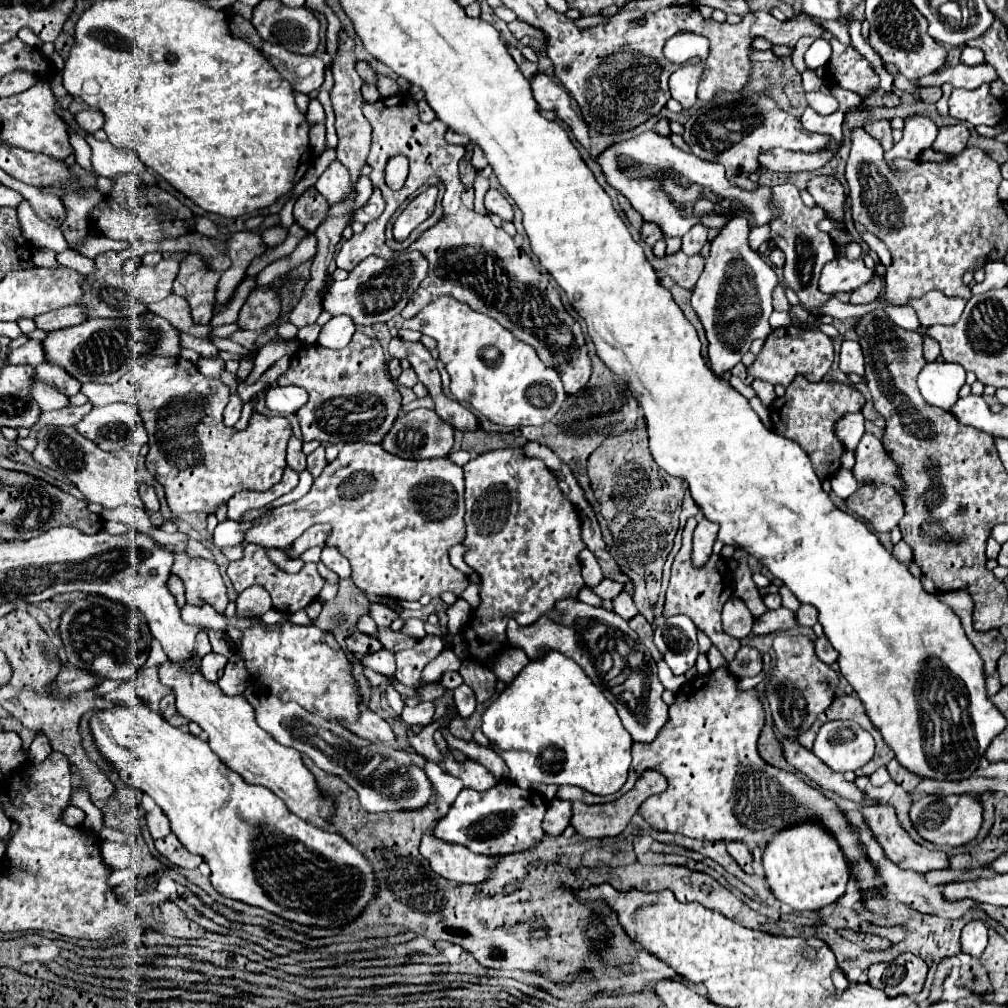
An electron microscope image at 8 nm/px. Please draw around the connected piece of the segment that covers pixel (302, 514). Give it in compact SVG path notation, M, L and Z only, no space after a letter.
M347 443L337 459L327 463L303 499L275 507L269 515L255 519L253 527L245 533L245 543L267 549L285 549L315 523L329 523L333 533L327 537L325 545L339 549L339 553L347 557L353 569L351 579L361 591L401 601L419 601L421 595L439 597L445 591L459 595L469 585L469 579L455 569L447 557L447 551L465 537L463 515L463 469L451 459L407 461L389 455L375 443Z

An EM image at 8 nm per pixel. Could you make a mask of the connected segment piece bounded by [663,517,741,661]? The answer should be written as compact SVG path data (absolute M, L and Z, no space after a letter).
M695 517L687 519L687 525L683 529L683 547L679 549L679 553L677 553L677 557L673 561L671 581L669 581L669 587L667 587L667 599L665 599L663 615L665 617L687 615L695 623L695 627L699 631L703 631L713 641L713 645L721 651L721 655L727 661L733 661L735 653L741 647L741 643L739 643L739 639L725 635L723 629L721 629L721 609L729 601L729 597L733 595L733 587L731 587L731 581L729 581L727 573L721 573L717 569L717 565L721 563L721 557L711 557L703 567L693 567L691 547L693 547L693 529L695 529L695 525L697 525Z

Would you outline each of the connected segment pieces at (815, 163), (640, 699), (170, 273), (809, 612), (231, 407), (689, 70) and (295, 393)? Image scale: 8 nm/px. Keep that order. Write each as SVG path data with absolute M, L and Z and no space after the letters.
M831 139L829 145L823 151L819 151L819 153L803 153L803 155L789 153L789 163L773 163L773 153L761 153L759 161L761 161L761 167L765 167L769 171L781 171L781 173L815 171L815 169L825 167L835 157L835 153L837 153L837 149L841 145L843 145L841 141Z
M656 671L649 675L649 687L643 687L643 693L637 695L637 709L629 709L621 695L611 693L609 687L603 689L605 697L617 709L623 727L631 733L633 741L641 743L651 743L669 721L669 705L661 699L663 691L665 687L661 685Z
M163 259L155 267L141 265L133 275L127 275L125 283L129 287L129 295L133 299L149 305L153 301L161 301L171 293L173 279L179 271L177 259Z
M799 605L799 609L795 611L795 619L799 627L813 627L817 623L817 611L813 611L813 607L809 605Z
M233 393L229 405L225 407L225 413L223 413L223 423L225 423L227 427L233 427L233 425L239 421L239 417L241 417L241 407L243 407L243 405L241 405L237 393Z
M701 63L699 65L687 65L677 69L669 79L671 97L683 105L683 109L689 109L697 101L697 79L701 75Z
M271 385L265 391L265 407L279 415L293 415L307 403L307 391L297 385Z

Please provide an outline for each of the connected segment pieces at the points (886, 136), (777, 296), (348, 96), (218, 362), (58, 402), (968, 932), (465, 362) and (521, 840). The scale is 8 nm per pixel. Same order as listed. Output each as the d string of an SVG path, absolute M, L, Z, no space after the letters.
M875 121L875 123L869 123L865 125L865 131L875 137L877 141L881 141L883 149L891 149L893 147L893 137L891 137L891 125L887 121Z
M775 287L773 291L773 309L775 311L789 311L791 303L787 301L787 295L785 295L785 289L783 287Z
M341 29L339 31L339 43L337 43L337 57L331 63L331 71L333 71L333 79L335 79L335 87L331 89L331 103L335 109L335 127L337 127L337 135L339 135L339 145L337 145L337 159L349 169L349 173L353 175L353 183L357 183L359 179L359 171L365 165L369 147L371 147L371 127L369 121L363 117L361 107L363 107L363 97L361 97L361 77L355 71L355 63L357 57L353 53L355 49L355 41Z
M213 357L213 359L199 359L197 361L197 367L199 371L205 375L205 377L219 377L223 367L225 367L225 361L221 357Z
M33 373L33 385L31 385L31 397L35 399L35 403L39 405L41 411L55 411L55 409L63 409L69 405L69 397L57 393L53 387L41 383L39 379L35 379Z
M971 921L961 933L961 951L971 957L981 957L987 947L987 927L981 921Z
M439 297L437 301L453 301L443 309L433 311L433 303L419 311L413 319L403 321L403 329L415 329L437 341L439 359L451 377L451 393L457 401L469 403L497 425L545 425L561 409L565 391L559 375L545 367L533 347L513 337L489 315L473 311L469 305L453 299Z
M499 781L487 791L475 791L463 787L449 813L437 823L433 835L445 843L465 845L481 855L509 855L527 851L535 843L541 843L545 833L541 831L541 819L547 811L543 797L537 791L521 789L515 783Z

